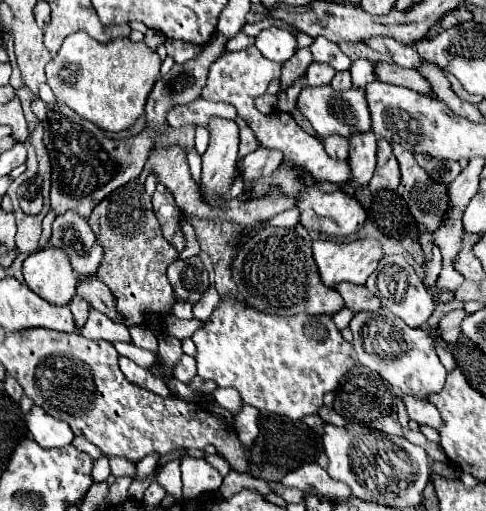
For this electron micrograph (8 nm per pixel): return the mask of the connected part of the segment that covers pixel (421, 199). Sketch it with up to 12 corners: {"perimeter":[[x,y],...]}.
{"perimeter":[[394,144],[398,194],[416,226],[434,234],[448,184],[434,184],[414,154]]}

